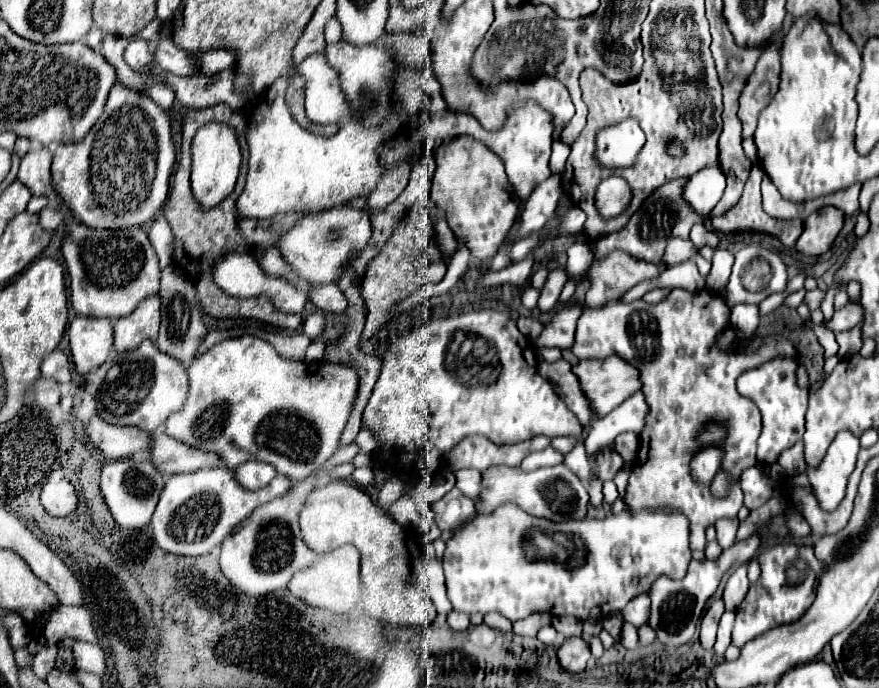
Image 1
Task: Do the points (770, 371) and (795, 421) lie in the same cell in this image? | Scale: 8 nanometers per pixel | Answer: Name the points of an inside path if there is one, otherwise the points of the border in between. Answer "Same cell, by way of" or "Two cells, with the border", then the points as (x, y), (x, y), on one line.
Same cell, by way of (779, 390), (795, 409)

